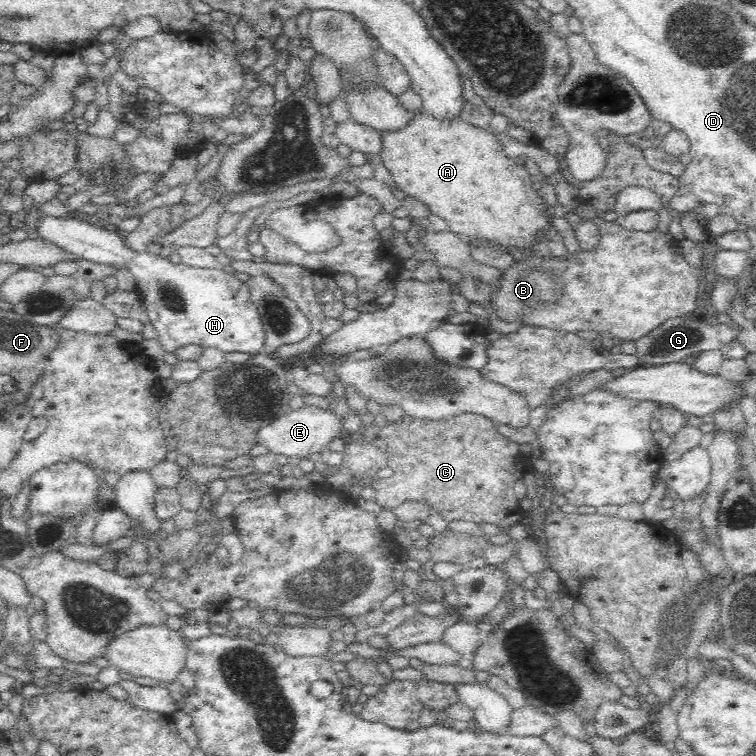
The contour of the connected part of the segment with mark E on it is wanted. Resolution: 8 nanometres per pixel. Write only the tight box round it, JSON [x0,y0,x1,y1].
[253,404,347,458]

